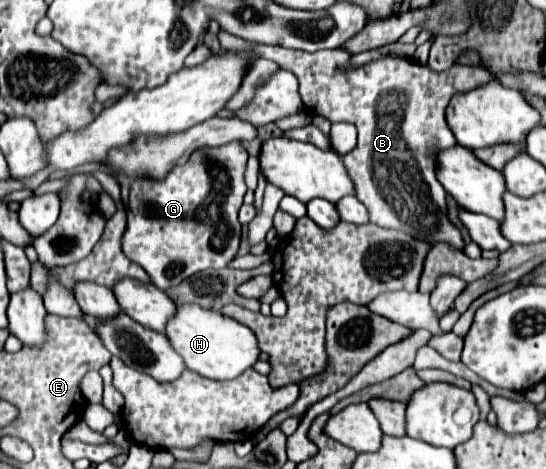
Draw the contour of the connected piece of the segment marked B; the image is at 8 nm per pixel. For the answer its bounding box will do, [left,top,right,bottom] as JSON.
[219,32,493,248]

